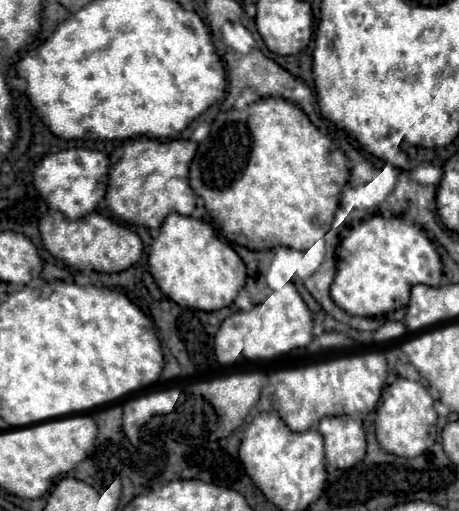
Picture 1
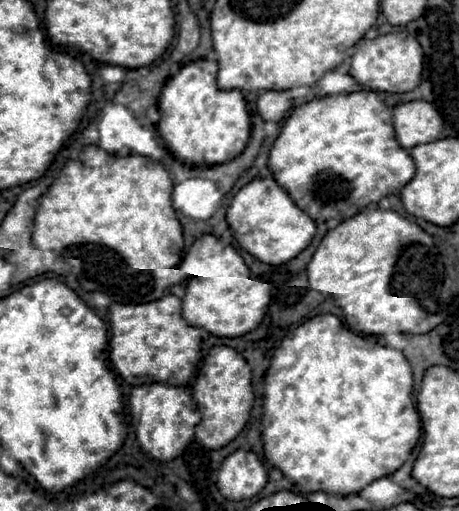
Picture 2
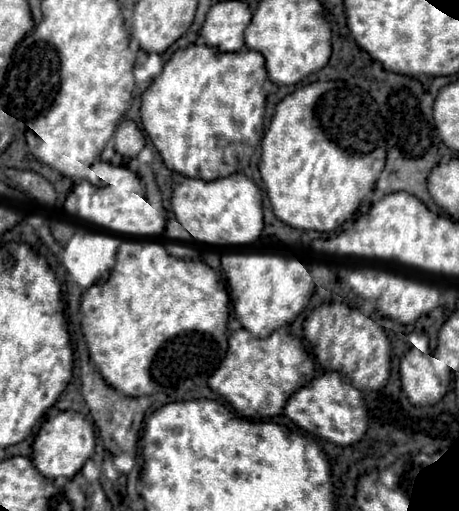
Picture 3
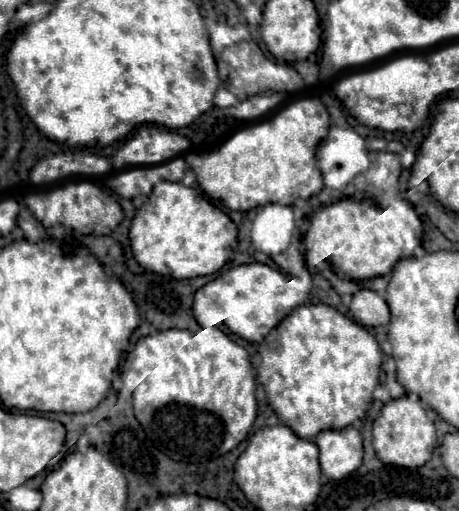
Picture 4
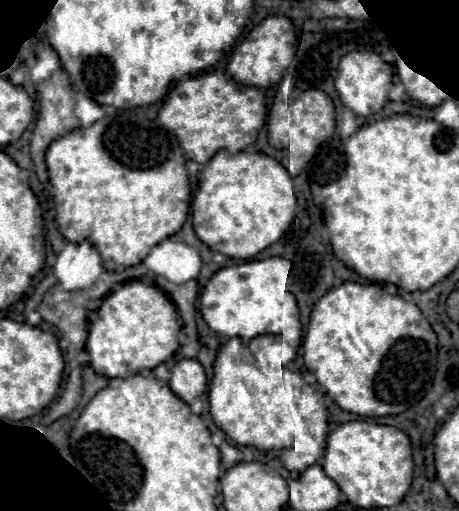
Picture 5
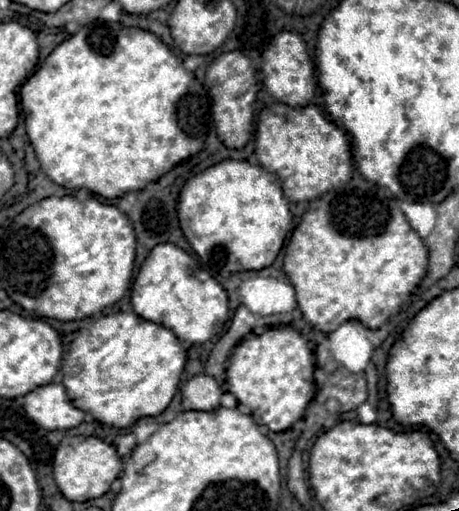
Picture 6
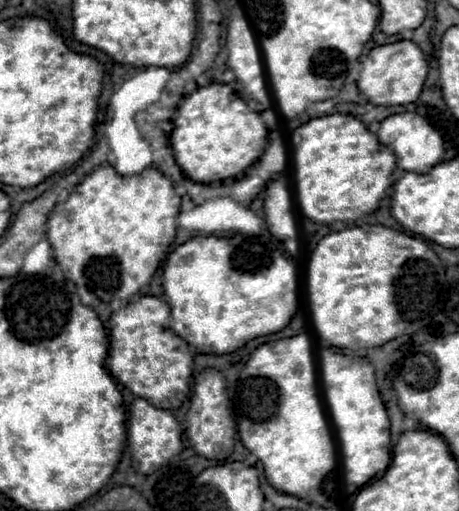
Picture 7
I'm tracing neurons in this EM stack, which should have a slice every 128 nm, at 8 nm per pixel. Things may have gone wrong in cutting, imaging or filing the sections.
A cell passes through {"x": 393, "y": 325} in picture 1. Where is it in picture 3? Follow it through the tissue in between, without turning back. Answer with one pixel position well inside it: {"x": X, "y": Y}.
{"x": 130, "y": 139}

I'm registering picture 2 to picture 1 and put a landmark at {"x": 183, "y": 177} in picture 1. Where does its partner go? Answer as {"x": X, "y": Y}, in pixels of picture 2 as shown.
{"x": 147, "y": 308}

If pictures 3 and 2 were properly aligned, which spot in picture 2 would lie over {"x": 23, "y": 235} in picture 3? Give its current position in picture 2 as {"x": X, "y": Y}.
{"x": 92, "y": 71}

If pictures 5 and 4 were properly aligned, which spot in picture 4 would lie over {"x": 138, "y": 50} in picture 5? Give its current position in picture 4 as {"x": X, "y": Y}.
{"x": 150, "y": 80}

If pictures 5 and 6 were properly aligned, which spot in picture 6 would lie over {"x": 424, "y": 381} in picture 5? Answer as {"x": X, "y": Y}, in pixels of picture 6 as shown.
{"x": 5, "y": 259}

